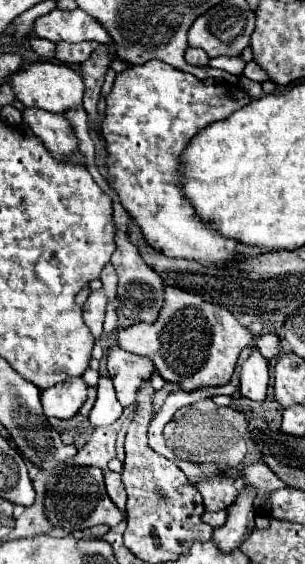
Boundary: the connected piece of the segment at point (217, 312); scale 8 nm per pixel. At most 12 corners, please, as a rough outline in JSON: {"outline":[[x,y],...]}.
{"outline":[[173,286],[153,324],[117,330],[183,390],[227,384],[239,352],[283,354],[229,310]]}

